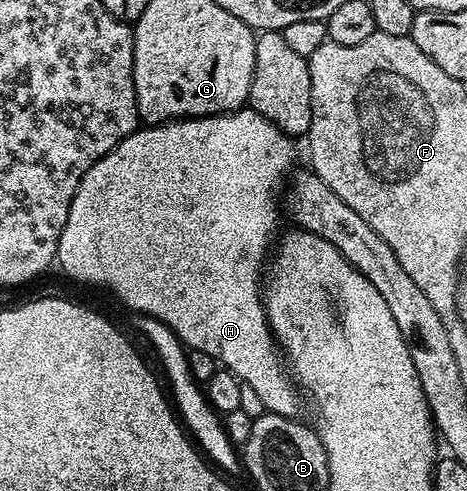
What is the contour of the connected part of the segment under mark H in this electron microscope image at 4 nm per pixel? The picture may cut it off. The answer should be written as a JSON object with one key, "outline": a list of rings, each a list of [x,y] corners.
{"outline":[[[251,108],[234,110],[232,114],[212,114],[206,118],[179,118],[138,128],[128,134],[118,146],[111,148],[111,152],[107,152],[107,156],[98,160],[96,167],[88,170],[81,178],[75,200],[71,200],[71,212],[67,212],[67,224],[63,224],[63,232],[59,236],[55,259],[56,265],[61,265],[71,277],[78,278],[81,282],[90,282],[93,286],[106,286],[119,301],[126,302],[133,309],[131,311],[161,321],[171,332],[177,334],[178,340],[189,350],[207,352],[207,356],[215,359],[224,369],[230,370],[244,385],[251,387],[263,399],[268,413],[288,418],[298,417],[297,409],[301,402],[303,406],[303,398],[287,369],[286,359],[273,337],[273,329],[265,315],[259,278],[257,282],[257,261],[261,258],[261,245],[265,239],[271,239],[277,230],[279,199],[294,169],[293,142],[290,135],[275,128],[271,120],[259,116],[259,112]]]}

